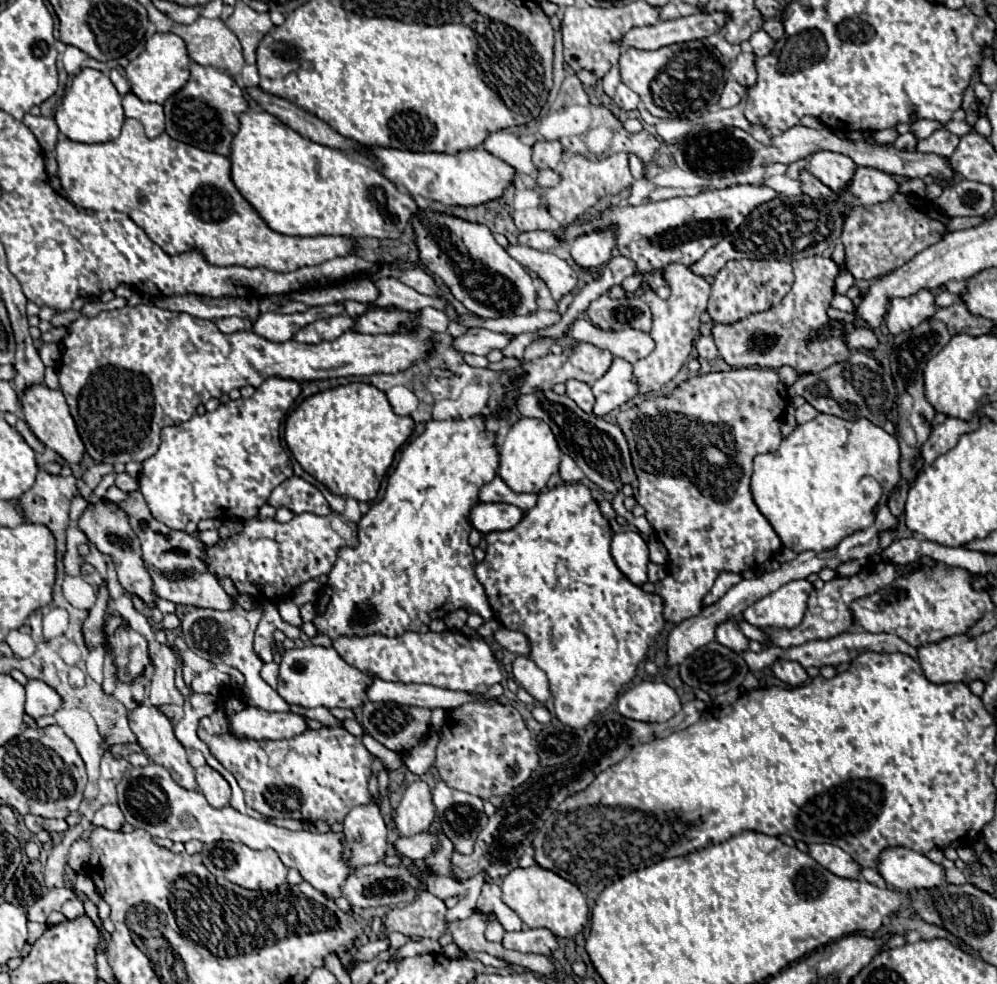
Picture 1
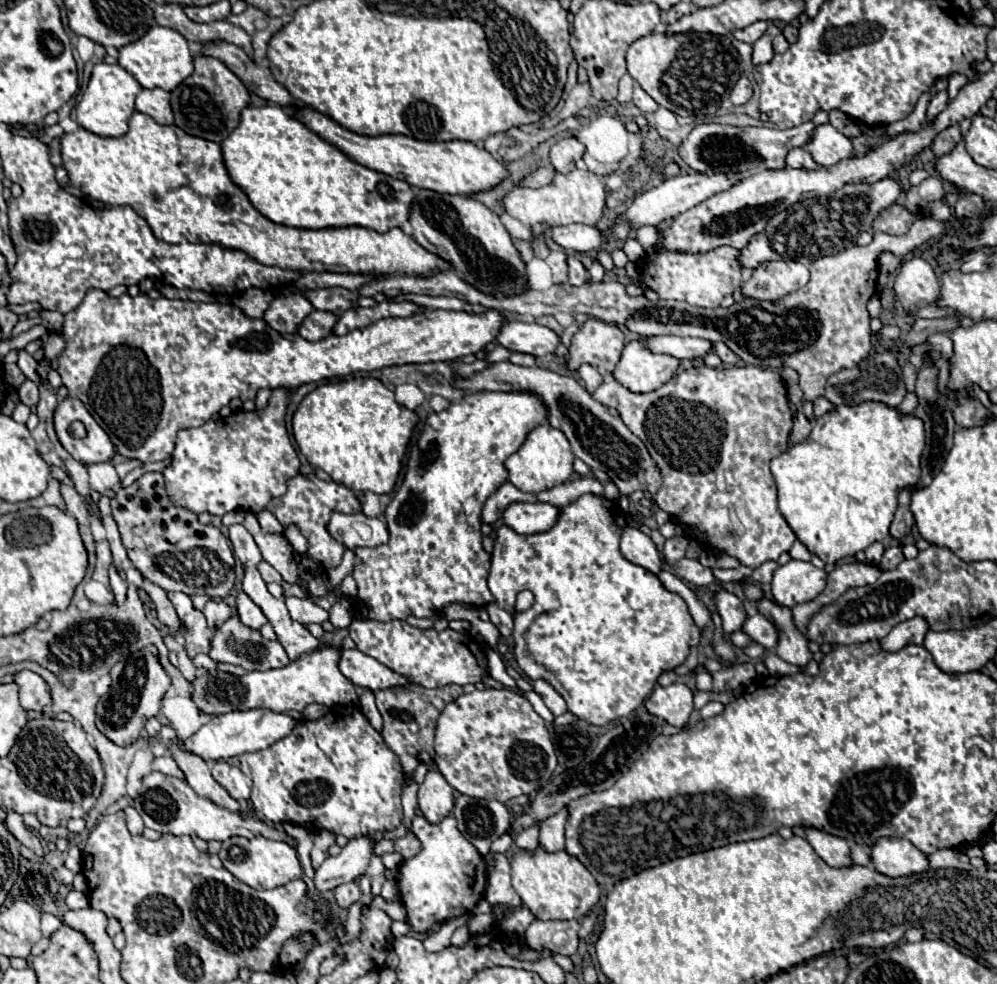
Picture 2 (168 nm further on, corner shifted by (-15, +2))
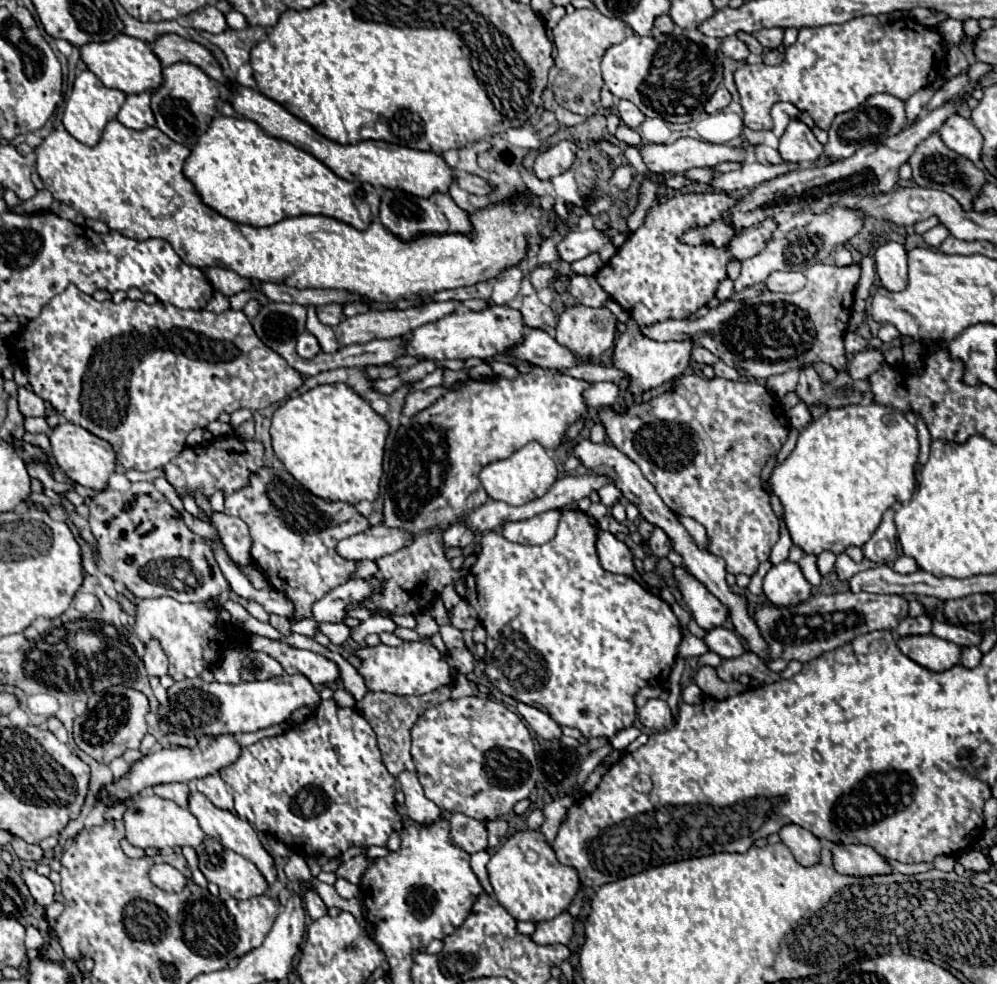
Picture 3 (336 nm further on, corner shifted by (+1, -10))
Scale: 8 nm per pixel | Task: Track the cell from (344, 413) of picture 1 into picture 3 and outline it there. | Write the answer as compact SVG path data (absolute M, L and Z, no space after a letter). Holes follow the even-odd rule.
M322 384L288 398L272 416L270 434L278 460L314 496L350 504L378 498L388 424L350 386Z

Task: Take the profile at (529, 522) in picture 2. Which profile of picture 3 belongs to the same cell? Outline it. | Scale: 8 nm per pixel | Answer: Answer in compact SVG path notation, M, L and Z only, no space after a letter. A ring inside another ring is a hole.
M548 510L540 516L520 522L506 522L502 526L502 536L518 544L546 544L554 538L560 520L560 510Z

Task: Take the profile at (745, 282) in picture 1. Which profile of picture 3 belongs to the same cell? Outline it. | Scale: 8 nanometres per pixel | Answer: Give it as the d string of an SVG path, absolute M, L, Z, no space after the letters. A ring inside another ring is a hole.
M774 272L766 280L766 288L772 292L798 292L804 288L804 282L802 272Z

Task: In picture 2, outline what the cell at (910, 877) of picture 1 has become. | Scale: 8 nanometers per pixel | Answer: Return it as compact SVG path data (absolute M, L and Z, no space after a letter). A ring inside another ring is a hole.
M880 838L872 846L872 864L874 868L890 878L900 878L908 874L922 874L930 868L928 856L912 842L904 842L904 838Z

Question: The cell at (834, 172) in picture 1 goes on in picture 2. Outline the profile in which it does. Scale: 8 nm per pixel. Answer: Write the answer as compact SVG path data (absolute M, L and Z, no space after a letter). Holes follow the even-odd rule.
M830 124L816 126L816 132L806 148L820 166L836 166L836 162L854 156L852 142Z

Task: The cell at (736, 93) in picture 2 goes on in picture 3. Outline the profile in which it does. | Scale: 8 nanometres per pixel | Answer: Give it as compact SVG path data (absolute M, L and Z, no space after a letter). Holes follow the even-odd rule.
M720 84L720 86L718 86L718 90L716 90L716 94L712 94L712 98L706 102L704 110L706 110L708 114L714 114L714 112L718 112L718 110L726 108L728 104L730 104L730 94L728 94L728 90Z

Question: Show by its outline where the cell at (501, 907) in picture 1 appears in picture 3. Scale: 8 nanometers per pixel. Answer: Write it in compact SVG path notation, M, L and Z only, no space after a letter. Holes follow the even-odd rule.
M480 850L480 852L474 852L474 854L472 854L472 870L474 870L474 874L480 878L484 890L486 890L488 894L492 894L492 886L490 886L490 882L488 882L488 874L486 874L486 864L488 864L488 860L490 860L490 854L488 854L486 850Z

